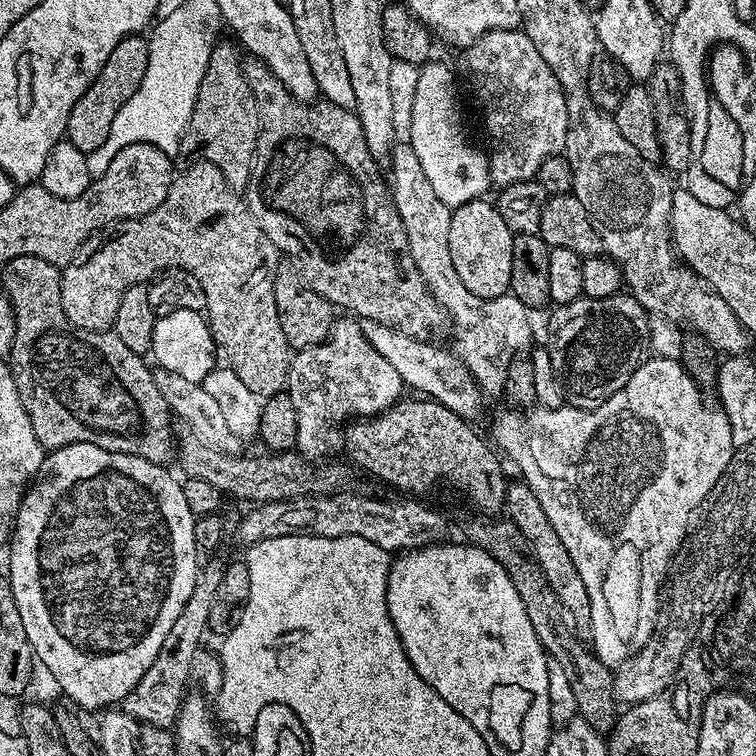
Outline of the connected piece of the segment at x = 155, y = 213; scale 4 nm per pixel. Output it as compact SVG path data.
M198 160L189 163L189 165L189 168L181 176L179 173L173 179L168 196L162 202L162 206L150 210L150 214L142 214L138 218L119 220L117 224L111 224L111 226L99 233L98 239L95 241L95 244L97 243L96 248L88 246L82 250L84 266L80 266L78 270L69 270L68 267L63 269L64 273L66 273L66 278L60 278L60 305L71 327L81 328L83 332L107 332L115 325L118 302L122 302L122 294L126 294L126 290L130 290L130 286L151 281L154 270L167 270L169 268L186 270L190 274L194 274L194 278L198 278L198 282L202 285L202 290L206 294L206 319L208 321L208 327L212 330L212 336L216 339L216 347L222 353L223 359L224 356L228 359L225 360L227 367L232 368L234 374L242 380L243 385L257 397L267 398L276 396L288 387L288 371L292 365L293 358L293 353L290 351L286 342L286 334L282 334L282 322L278 322L278 302L274 296L276 273L278 271L278 265L281 263L279 260L282 259L281 253L278 251L276 245L270 242L270 238L266 238L266 234L258 226L254 214L250 214L250 210L248 209L247 203L242 199L241 193L233 190L226 182L226 178L222 174L222 170L218 170L218 166L214 166L205 160Z

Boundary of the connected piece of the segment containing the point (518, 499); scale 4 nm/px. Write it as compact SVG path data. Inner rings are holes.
M512 482L508 486L505 503L507 519L512 520L514 526L518 526L518 530L522 530L526 542L532 548L532 556L542 566L542 572L546 574L546 580L550 582L550 590L558 594L558 602L562 602L565 613L572 622L572 627L576 629L577 636L591 637L590 594L586 594L582 574L578 574L578 566L574 566L574 558L570 558L570 550L566 550L550 518L546 518L546 510L542 510L542 502L538 502L538 494L534 494L529 484Z

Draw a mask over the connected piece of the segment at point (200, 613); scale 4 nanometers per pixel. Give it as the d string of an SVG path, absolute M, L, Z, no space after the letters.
M220 558L212 560L209 564L201 565L200 570L195 574L194 588L191 590L190 599L186 601L182 608L182 613L178 614L177 621L171 626L170 631L166 634L165 641L158 652L154 662L150 664L150 669L146 670L142 678L139 679L138 685L127 695L127 698L121 701L120 708L125 717L136 719L141 725L154 728L167 728L175 725L176 719L180 713L180 707L183 704L183 697L186 689L184 684L187 682L190 672L194 666L194 660L198 654L198 648L203 636L206 636L207 622L209 620L210 606L216 600L218 586L221 585L222 575L225 574L227 561Z

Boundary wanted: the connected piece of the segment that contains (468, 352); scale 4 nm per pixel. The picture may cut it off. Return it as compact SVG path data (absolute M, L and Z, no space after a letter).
M397 143L391 150L391 160L390 191L406 230L408 253L412 255L414 266L418 274L422 274L430 294L440 303L445 317L450 321L451 351L468 367L476 379L476 386L485 397L501 395L505 391L504 383L511 364L518 360L521 355L519 352L527 353L533 347L532 320L528 317L531 316L530 309L511 294L487 300L466 290L466 285L462 283L462 278L458 278L458 270L454 270L454 262L450 259L452 209L446 206L446 202L442 202L442 198L438 198L438 194L434 194L434 186L430 186L426 174L422 174L418 154L414 154L411 144Z

